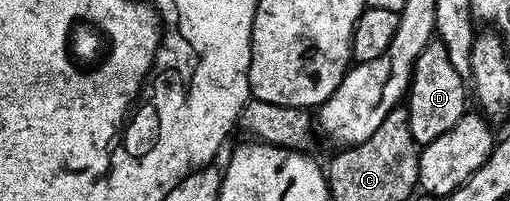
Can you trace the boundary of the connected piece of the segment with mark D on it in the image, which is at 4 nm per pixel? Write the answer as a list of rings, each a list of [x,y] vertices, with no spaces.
[[[433,37],[414,65],[406,96],[410,133],[417,145],[434,141],[434,137],[442,137],[446,129],[454,129],[456,122],[466,114],[464,91],[466,95],[465,76],[460,75],[454,65],[450,65],[444,42],[438,37]]]

